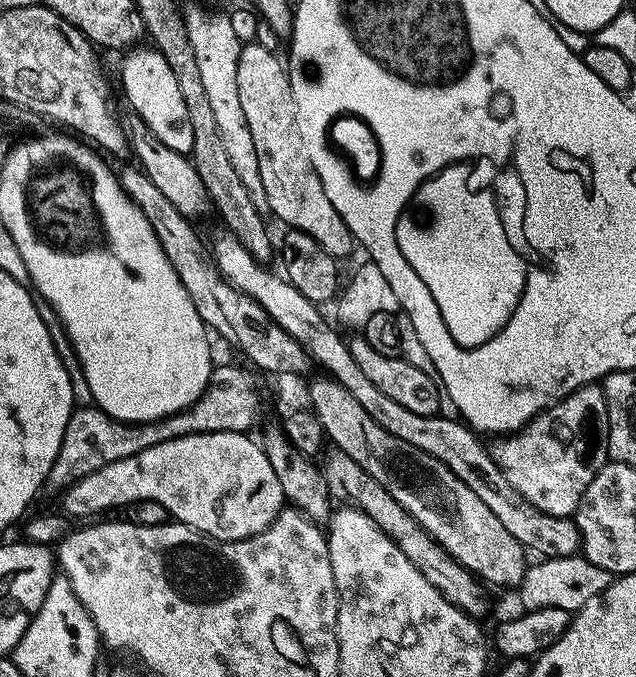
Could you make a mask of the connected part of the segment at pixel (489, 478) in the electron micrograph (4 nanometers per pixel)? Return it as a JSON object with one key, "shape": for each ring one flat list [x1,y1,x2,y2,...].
{"shape":[[224,234,216,244,214,259,216,269,238,291,258,302,258,306,262,306,262,310,270,314,275,324,282,326,286,334,290,334,305,348,319,367,321,364,326,368,329,371,327,373,336,383,341,384,354,397,358,406,362,406,362,410,366,410,366,414,370,414,370,418,378,422,380,429,388,430,392,436,409,442,410,446,417,447,431,457,438,458,460,481,465,482,478,498,481,498,482,502,497,515,502,526,506,527,506,530,513,534,527,551,534,554,536,552,539,557,552,560,568,557,575,559,581,553,583,536,573,519,556,519,538,510,530,502,526,502,522,494,518,493,502,474,501,468,492,458,489,447,480,442,481,437,468,425,454,418,450,420,446,416,413,414,404,406,391,401,386,394,382,394,382,390,378,390,378,386,374,386,374,382,366,378,364,371,358,367,358,362,354,362,349,341,347,339,344,341,328,325,327,318,320,313,323,311,317,305,311,304,283,275,278,276,271,272,273,270,271,267,259,264,236,236]]}

